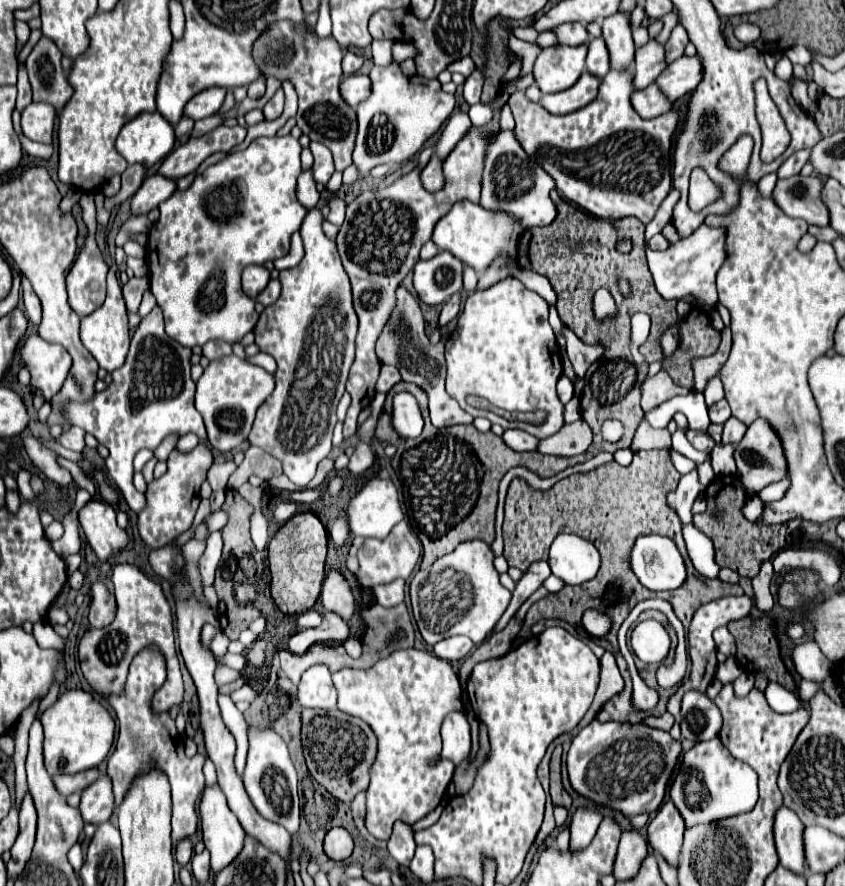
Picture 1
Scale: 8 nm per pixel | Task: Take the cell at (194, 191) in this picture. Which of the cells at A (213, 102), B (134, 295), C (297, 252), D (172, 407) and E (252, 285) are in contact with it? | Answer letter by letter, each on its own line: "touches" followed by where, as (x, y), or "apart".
A: apart
B: touches (149, 282)
C: touches (290, 246)
D: touches (165, 330)
E: touches (240, 280)

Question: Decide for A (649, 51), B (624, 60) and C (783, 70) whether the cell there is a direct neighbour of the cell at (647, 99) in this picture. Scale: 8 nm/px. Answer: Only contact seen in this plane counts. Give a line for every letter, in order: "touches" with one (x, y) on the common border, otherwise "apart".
A: touches (645, 87)
B: apart
C: apart

